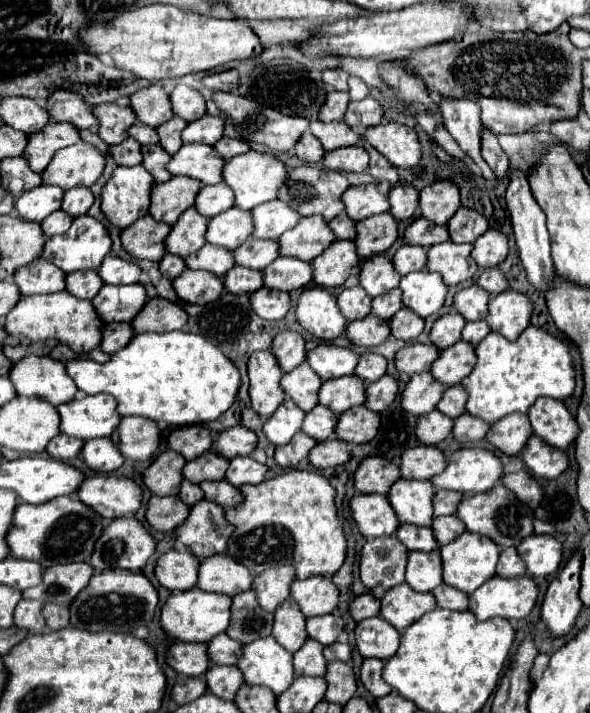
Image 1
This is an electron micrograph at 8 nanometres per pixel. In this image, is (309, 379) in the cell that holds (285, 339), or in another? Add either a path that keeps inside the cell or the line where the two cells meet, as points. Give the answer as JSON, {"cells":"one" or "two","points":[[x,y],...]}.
{"cells":"two","points":[[285,374],[289,373],[290,371],[293,371],[302,363],[307,362]]}

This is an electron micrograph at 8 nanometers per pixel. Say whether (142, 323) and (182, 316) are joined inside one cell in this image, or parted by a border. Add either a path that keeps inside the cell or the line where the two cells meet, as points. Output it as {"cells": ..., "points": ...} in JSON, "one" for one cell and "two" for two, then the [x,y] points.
{"cells":"one","points":[[162,323]]}

